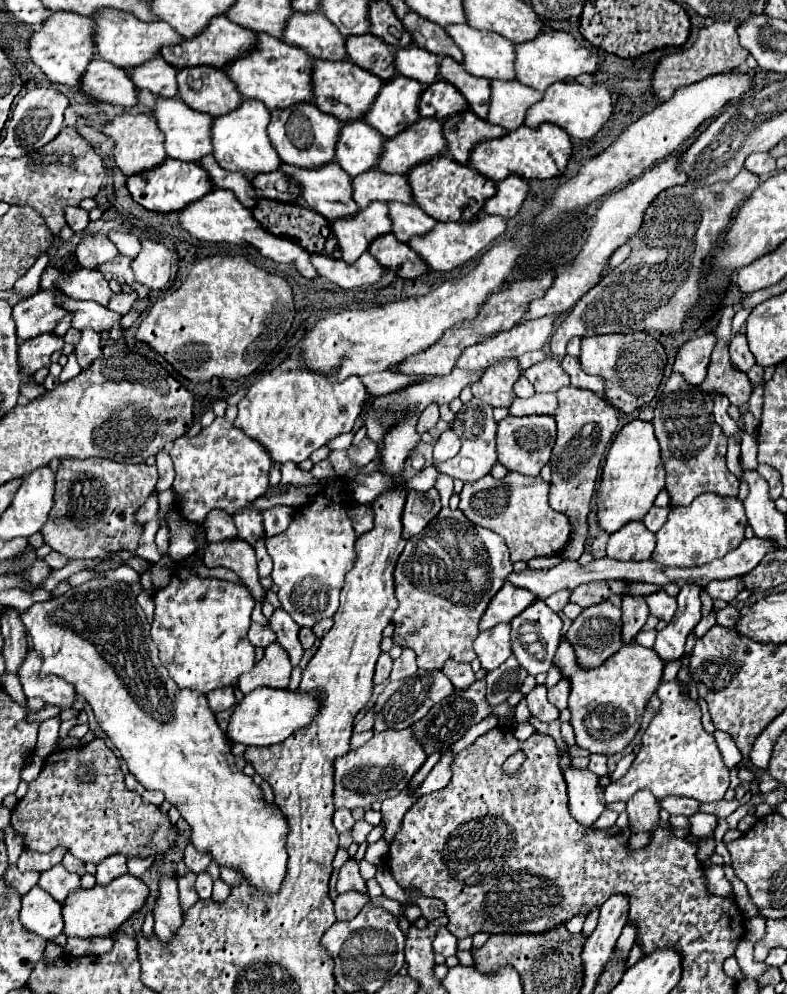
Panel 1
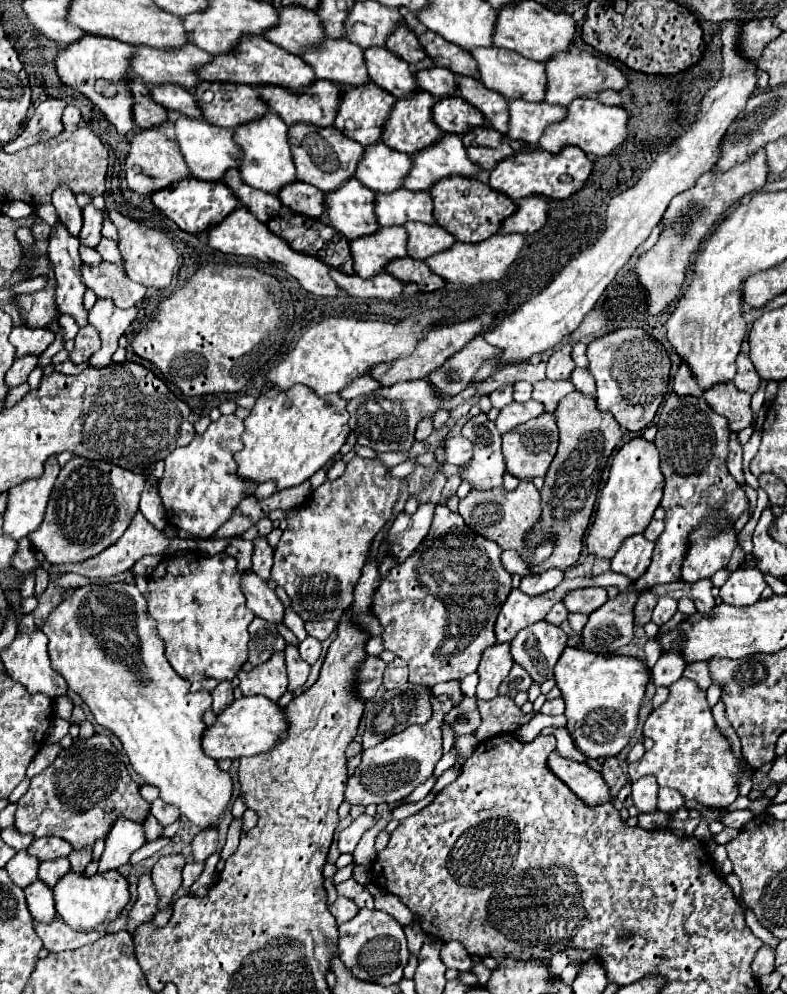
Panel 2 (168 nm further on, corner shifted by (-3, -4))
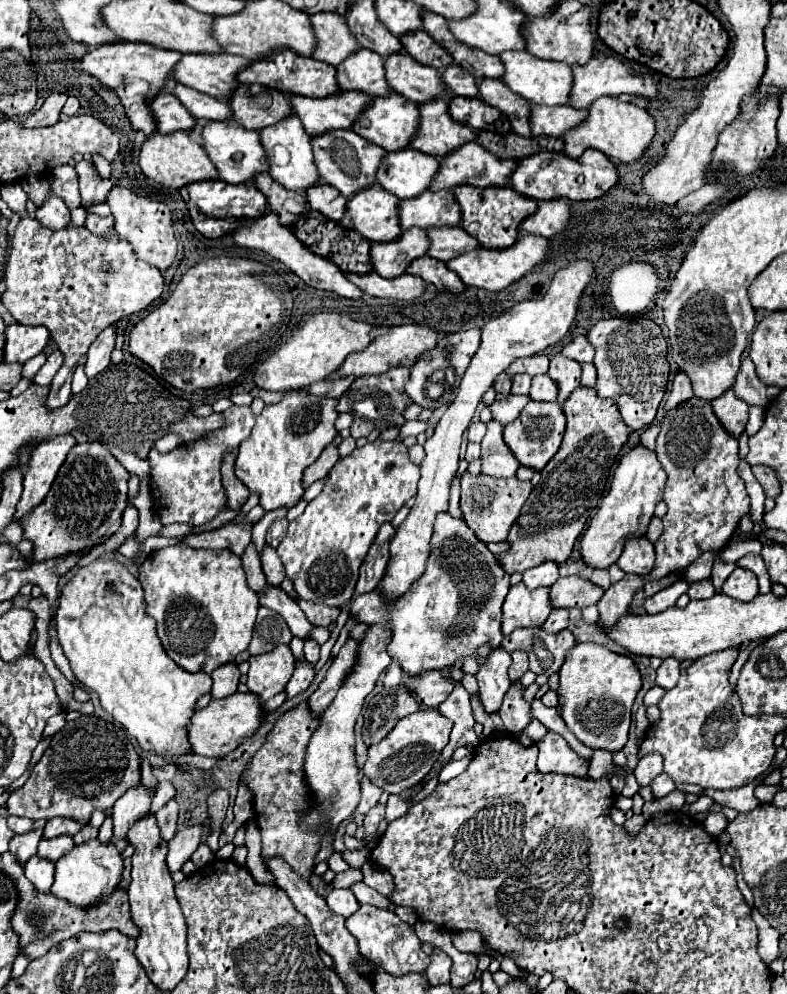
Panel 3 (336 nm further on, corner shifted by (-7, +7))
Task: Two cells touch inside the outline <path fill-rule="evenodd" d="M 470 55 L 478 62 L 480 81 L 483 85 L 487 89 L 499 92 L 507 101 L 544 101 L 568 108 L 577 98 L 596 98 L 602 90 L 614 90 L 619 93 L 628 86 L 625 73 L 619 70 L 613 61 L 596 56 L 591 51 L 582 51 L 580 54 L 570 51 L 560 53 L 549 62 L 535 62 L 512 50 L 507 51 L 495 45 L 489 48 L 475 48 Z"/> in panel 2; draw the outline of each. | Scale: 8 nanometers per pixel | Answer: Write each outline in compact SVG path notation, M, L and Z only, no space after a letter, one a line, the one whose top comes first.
M491 46L489 48L475 48L470 55L478 62L480 81L487 89L499 92L507 101L525 100L540 103L545 101L547 91L547 72L544 62L535 62L523 58L512 50L504 50Z
M582 51L580 54L560 53L555 58L544 62L547 72L547 91L544 102L568 108L577 98L596 98L602 90L620 92L628 86L625 73L617 68L613 61L606 57L599 57L591 51Z

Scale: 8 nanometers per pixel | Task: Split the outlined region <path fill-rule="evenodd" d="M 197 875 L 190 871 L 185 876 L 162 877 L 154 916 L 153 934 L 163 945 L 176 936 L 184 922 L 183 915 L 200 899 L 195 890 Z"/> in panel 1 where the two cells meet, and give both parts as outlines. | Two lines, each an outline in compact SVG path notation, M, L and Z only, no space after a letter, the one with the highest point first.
M192 871L185 876L177 877L179 903L184 914L187 913L198 900L201 900L198 892L195 890L196 877L197 875L192 873Z
M177 877L160 879L159 898L155 904L153 934L163 945L167 945L176 936L184 922L177 887Z

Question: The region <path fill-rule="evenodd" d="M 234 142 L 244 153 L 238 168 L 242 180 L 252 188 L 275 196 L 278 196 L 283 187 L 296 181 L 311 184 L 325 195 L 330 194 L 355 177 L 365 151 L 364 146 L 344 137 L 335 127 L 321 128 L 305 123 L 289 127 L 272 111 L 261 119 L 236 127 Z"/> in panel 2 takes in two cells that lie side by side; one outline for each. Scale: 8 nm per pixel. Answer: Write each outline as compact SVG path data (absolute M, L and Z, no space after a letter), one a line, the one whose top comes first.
M272 111L261 119L253 120L234 129L234 142L237 142L244 153L238 170L240 170L242 180L248 186L278 196L283 187L297 181L288 132L289 126Z
M305 123L289 127L288 133L298 182L311 184L326 195L355 177L365 151L365 147L359 142L344 137L335 127L321 128Z

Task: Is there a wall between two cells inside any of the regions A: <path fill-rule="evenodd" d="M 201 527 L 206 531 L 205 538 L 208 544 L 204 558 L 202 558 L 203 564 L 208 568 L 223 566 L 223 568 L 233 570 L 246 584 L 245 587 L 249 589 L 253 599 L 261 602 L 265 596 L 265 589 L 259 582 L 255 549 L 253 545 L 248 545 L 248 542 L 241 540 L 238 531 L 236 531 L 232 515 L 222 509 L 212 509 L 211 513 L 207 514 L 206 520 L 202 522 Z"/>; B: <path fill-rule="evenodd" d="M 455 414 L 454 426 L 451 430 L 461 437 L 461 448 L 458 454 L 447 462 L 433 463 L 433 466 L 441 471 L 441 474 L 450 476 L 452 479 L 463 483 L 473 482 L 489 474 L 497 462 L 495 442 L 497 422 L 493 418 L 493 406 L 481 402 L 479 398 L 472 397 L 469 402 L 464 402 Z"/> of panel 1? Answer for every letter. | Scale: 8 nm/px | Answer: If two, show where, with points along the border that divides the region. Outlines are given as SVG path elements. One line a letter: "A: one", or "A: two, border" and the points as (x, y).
A: two, border (238, 537), (222, 540), (207, 542)
B: one

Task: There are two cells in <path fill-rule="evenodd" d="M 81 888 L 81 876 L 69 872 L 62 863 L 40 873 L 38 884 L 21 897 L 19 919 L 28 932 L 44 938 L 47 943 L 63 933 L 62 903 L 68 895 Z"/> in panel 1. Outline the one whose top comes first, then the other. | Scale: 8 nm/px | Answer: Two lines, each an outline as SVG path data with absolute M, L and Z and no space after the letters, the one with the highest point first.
M62 863L40 873L37 886L45 890L60 905L68 895L81 888L81 876L69 872Z
M37 885L32 890L29 890L28 894L21 897L19 919L24 929L31 932L31 934L44 938L47 943L50 943L60 933L63 933L62 905Z

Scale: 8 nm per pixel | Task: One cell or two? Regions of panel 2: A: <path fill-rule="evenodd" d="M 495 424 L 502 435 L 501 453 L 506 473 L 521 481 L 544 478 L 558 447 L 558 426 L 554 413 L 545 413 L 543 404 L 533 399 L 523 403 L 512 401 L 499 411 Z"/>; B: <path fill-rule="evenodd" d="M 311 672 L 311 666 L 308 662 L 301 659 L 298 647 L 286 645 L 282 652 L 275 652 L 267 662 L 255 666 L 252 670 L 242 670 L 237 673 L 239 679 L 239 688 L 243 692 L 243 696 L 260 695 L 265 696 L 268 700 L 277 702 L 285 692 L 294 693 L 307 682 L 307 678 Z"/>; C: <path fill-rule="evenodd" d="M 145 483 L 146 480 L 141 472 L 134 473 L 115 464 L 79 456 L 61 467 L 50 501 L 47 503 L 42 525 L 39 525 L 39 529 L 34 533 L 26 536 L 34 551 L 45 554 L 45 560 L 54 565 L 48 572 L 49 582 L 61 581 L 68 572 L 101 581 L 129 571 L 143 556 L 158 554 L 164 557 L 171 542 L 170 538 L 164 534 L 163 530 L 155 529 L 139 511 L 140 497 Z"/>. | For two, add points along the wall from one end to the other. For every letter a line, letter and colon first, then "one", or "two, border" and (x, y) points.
A: two, border (544, 413), (519, 423), (502, 435)
B: two, border (284, 651), (286, 671), (288, 690)
C: two, border (138, 511), (131, 518), (122, 535), (101, 552), (86, 560), (56, 563), (54, 565)

